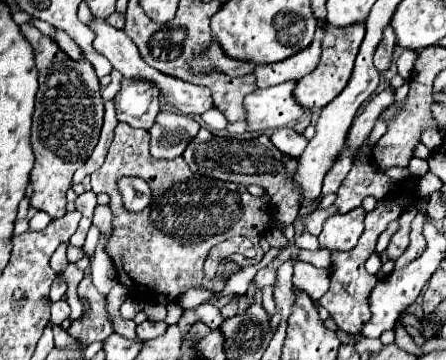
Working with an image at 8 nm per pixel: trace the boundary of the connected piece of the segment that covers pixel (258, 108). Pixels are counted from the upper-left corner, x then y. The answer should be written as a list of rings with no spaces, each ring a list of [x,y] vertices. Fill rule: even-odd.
[[[286,82],[274,88],[254,90],[244,98],[246,110],[246,124],[248,132],[256,130],[270,130],[270,128],[284,128],[292,122],[298,122],[304,114],[304,108],[298,108],[294,100],[294,84]]]

